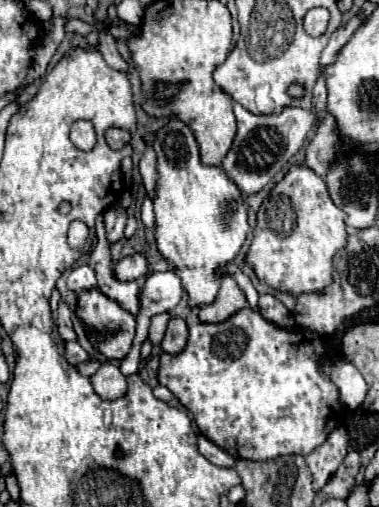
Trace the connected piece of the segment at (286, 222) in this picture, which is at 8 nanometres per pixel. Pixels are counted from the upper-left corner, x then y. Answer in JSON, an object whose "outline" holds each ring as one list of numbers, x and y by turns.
{"outline":[[292,166,290,172,284,176,282,182,274,186,270,196,260,206,256,228,252,236,250,250,246,254,246,264,256,272,258,280,268,284,270,288,278,292,290,292,294,296,300,294,322,294,328,284,332,284,332,258,338,250,346,246,346,224,344,224,344,212,330,200,328,188,324,186,324,180,306,166]]}

